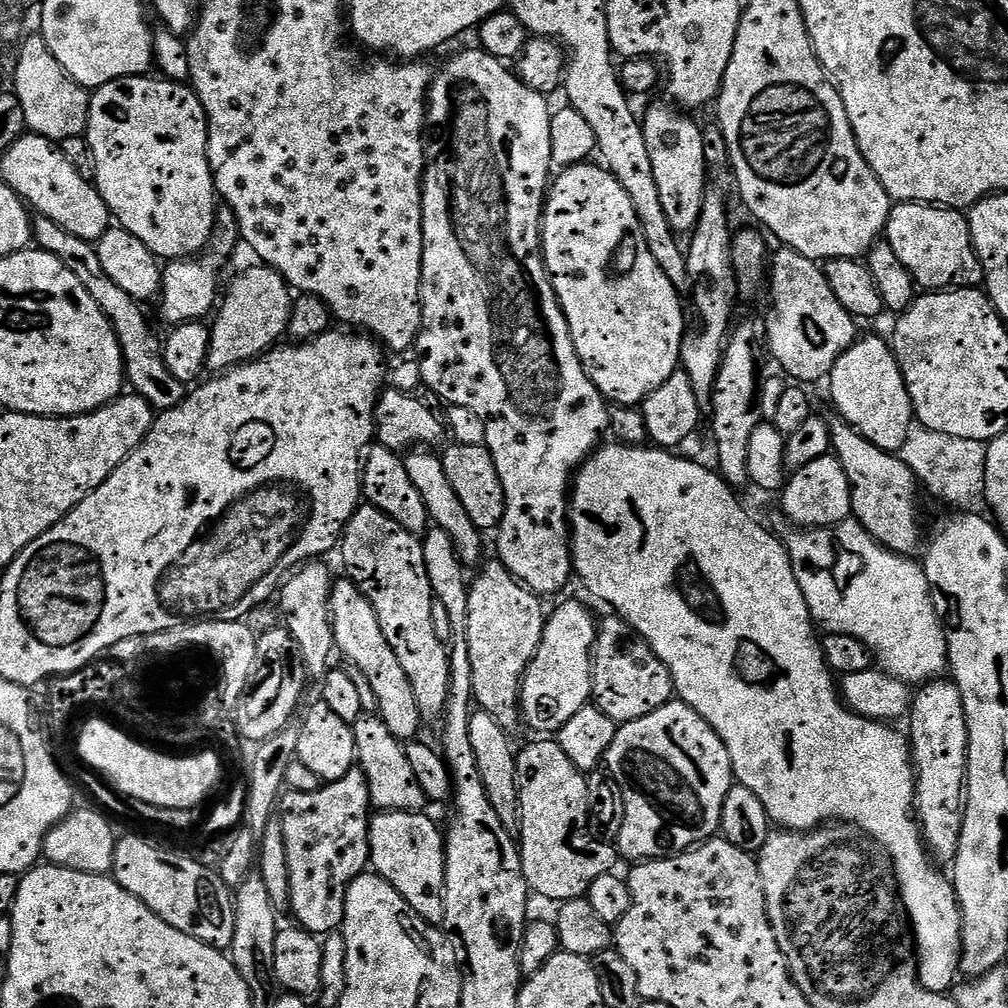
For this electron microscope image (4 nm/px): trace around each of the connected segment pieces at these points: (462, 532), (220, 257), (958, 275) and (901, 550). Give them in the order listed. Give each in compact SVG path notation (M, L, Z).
M412 450L403 457L406 466L406 474L410 474L410 482L414 482L414 487L418 494L422 494L422 502L426 502L428 519L435 527L446 530L450 534L450 542L454 542L454 554L465 566L476 564L480 559L483 561L484 540L482 530L470 522L470 514L466 514L466 509L462 507L462 502L458 494L454 494L454 486L450 486L450 478L446 478L446 466L439 455L436 456L432 450Z
M227 210L221 211L218 224L219 227L212 233L210 247L207 251L195 258L173 260L163 269L164 283L158 297L158 305L160 304L160 312L164 315L168 326L203 321L204 315L208 311L211 313L217 307L218 293L222 288L220 271L224 268L224 259L235 250L236 244L238 245L236 215Z
M915 202L897 203L888 215L886 242L921 289L951 290L984 284L984 267L972 245L972 232L963 211Z
M833 419L831 425L832 452L840 461L842 470L846 470L852 495L852 516L856 523L861 524L882 547L889 548L898 556L908 558L919 553L922 536L920 540L920 504L916 501L916 476L900 460L899 455L883 452L862 438L845 420Z

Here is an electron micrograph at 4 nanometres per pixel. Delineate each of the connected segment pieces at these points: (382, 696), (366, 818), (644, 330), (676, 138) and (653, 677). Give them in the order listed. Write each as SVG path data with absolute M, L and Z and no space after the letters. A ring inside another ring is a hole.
M347 578L337 579L333 583L328 606L335 647L344 655L342 657L345 661L354 663L358 670L362 670L362 674L366 674L366 679L374 690L374 698L378 698L376 712L382 722L386 722L390 734L394 734L394 738L401 742L417 739L421 735L420 707L414 698L410 678L406 678L394 650L390 650L386 642L386 634L382 634L374 606L364 597L362 590L358 590L355 582Z
M353 766L342 778L325 783L313 792L288 790L279 797L278 819L286 838L286 866L290 866L290 912L296 915L295 923L299 927L317 938L323 938L343 925L348 887L365 875L369 867L372 858L368 837L371 808L368 779L359 766Z
M592 163L563 169L560 177L551 181L544 202L542 225L544 265L548 267L548 277L560 300L574 350L586 375L604 395L605 401L613 405L640 406L681 367L680 347L686 331L684 308L680 305L682 296L670 278L662 274L662 266L654 262L654 254L650 254L650 246L646 246L646 234L642 234L642 222L638 222L630 194L622 190L607 168Z
M660 104L648 113L643 113L642 123L646 134L646 150L650 150L650 162L654 165L654 182L658 182L658 195L662 198L662 210L666 212L673 232L688 234L700 217L710 169L704 162L704 133L701 125L696 125L688 117L691 115L672 108Z
M608 614L605 620L601 619L596 633L596 646L592 649L592 700L595 708L602 710L606 718L619 726L646 718L646 714L658 710L673 696L672 676L668 673L668 667L656 657L651 646L634 631L627 620L615 614Z

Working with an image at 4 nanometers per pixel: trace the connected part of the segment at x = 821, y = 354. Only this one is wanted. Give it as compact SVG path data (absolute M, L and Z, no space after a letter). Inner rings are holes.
M783 246L777 247L777 252L773 251L770 256L770 288L772 284L772 309L768 312L768 348L772 351L772 356L778 363L784 367L783 375L785 377L793 376L793 381L808 382L804 380L820 380L831 373L832 367L838 362L838 358L842 355L850 345L856 343L858 333L856 333L857 317L850 315L846 310L846 306L842 306L842 302L838 302L838 298L834 298L834 290L830 290L830 282L826 282L826 274L823 267L817 261L806 258L802 254L798 254L792 248Z

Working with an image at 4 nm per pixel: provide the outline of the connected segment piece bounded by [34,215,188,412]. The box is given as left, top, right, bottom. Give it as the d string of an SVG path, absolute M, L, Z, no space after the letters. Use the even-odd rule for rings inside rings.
M37 215L34 220L34 240L39 251L54 254L62 262L62 266L66 266L66 270L70 270L70 274L74 274L74 278L78 278L82 286L86 286L94 302L98 302L98 306L106 314L120 343L125 379L133 393L143 397L156 412L180 405L187 396L188 386L174 378L167 370L161 337L156 337L155 330L148 325L148 316L140 309L143 308L141 301L135 300L133 296L126 294L126 290L114 286L114 282L106 278L106 270L102 270L102 262L98 262L95 247L89 241L70 234L62 226L41 215Z

